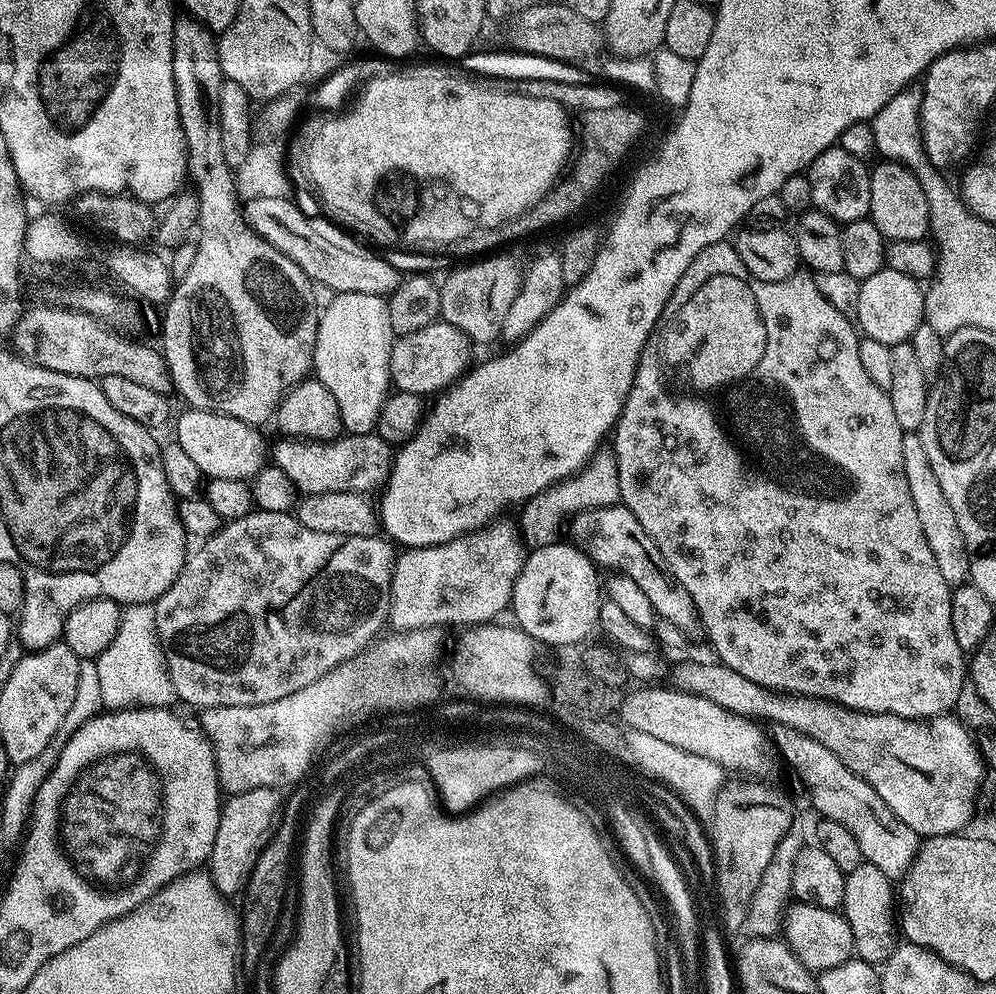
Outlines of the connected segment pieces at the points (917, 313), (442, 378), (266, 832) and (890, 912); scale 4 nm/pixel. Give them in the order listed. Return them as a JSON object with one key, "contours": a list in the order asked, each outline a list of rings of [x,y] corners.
{"contours":[[[[885,266],[878,270],[878,274],[870,274],[870,278],[860,281],[855,323],[859,331],[874,338],[874,342],[891,346],[911,341],[914,330],[924,319],[924,298],[925,293],[918,281]]],[[[441,318],[435,324],[414,330],[414,334],[406,334],[395,341],[389,362],[391,383],[401,392],[413,392],[421,398],[427,397],[427,392],[439,394],[468,371],[472,351],[474,348],[468,336]]],[[[255,788],[229,795],[223,801],[218,834],[214,834],[214,846],[206,861],[206,871],[222,895],[235,898],[245,891],[255,863],[277,827],[276,815],[280,812],[278,793],[276,788]]],[[[868,861],[845,875],[842,914],[851,923],[855,938],[855,953],[868,964],[881,965],[888,960],[898,943],[896,896],[893,881],[878,866]]]]}

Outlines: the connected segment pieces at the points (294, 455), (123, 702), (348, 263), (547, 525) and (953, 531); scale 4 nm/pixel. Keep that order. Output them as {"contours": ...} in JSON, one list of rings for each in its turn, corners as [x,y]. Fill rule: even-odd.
{"contours":[[[[373,433],[353,436],[341,434],[335,440],[306,440],[303,438],[280,438],[276,445],[271,445],[270,460],[277,464],[294,482],[297,493],[300,494],[326,494],[346,490],[347,492],[371,493],[371,488],[379,489],[388,479],[388,471],[392,468],[392,457],[394,455],[393,445],[386,443],[381,437]]],[[[151,603],[129,604],[120,613],[120,625],[118,626],[118,634],[114,634],[114,642],[110,642],[110,646],[106,646],[106,650],[102,650],[102,654],[95,659],[98,666],[98,687],[102,690],[102,702],[105,709],[119,710],[122,708],[160,708],[171,705],[177,699],[174,690],[174,682],[170,682],[170,674],[168,673],[168,664],[164,661],[164,651],[160,645],[160,639],[156,633],[156,609]]],[[[254,198],[243,201],[242,211],[245,223],[257,235],[286,254],[290,262],[294,262],[307,274],[313,285],[325,284],[329,293],[353,292],[387,298],[400,285],[401,271],[395,269],[383,255],[374,257],[372,265],[368,265],[367,258],[360,256],[360,244],[355,240],[355,235],[327,218],[313,218],[304,213],[291,199]]],[[[601,450],[576,475],[561,481],[555,488],[548,488],[522,505],[519,509],[520,524],[518,523],[521,541],[529,549],[550,546],[561,535],[559,534],[562,532],[561,528],[559,530],[560,523],[562,526],[569,514],[591,508],[609,508],[611,504],[620,504],[618,466],[615,455],[611,451]],[[564,515],[566,515],[565,520]]],[[[915,432],[904,434],[902,470],[906,474],[906,486],[910,486],[910,498],[914,502],[914,511],[918,514],[918,523],[922,525],[922,534],[926,534],[926,543],[930,546],[930,554],[934,554],[938,571],[942,573],[942,578],[946,578],[949,586],[965,583],[968,580],[966,542],[962,538],[962,530],[958,530],[958,518],[954,518],[954,509],[930,466],[930,458],[922,447],[922,438]]]]}

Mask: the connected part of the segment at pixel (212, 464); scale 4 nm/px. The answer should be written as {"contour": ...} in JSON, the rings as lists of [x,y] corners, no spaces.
{"contour":[[[188,408],[176,420],[174,438],[186,450],[186,455],[208,478],[234,478],[251,481],[266,463],[266,444],[259,427],[221,412],[207,412],[201,408]]]}

